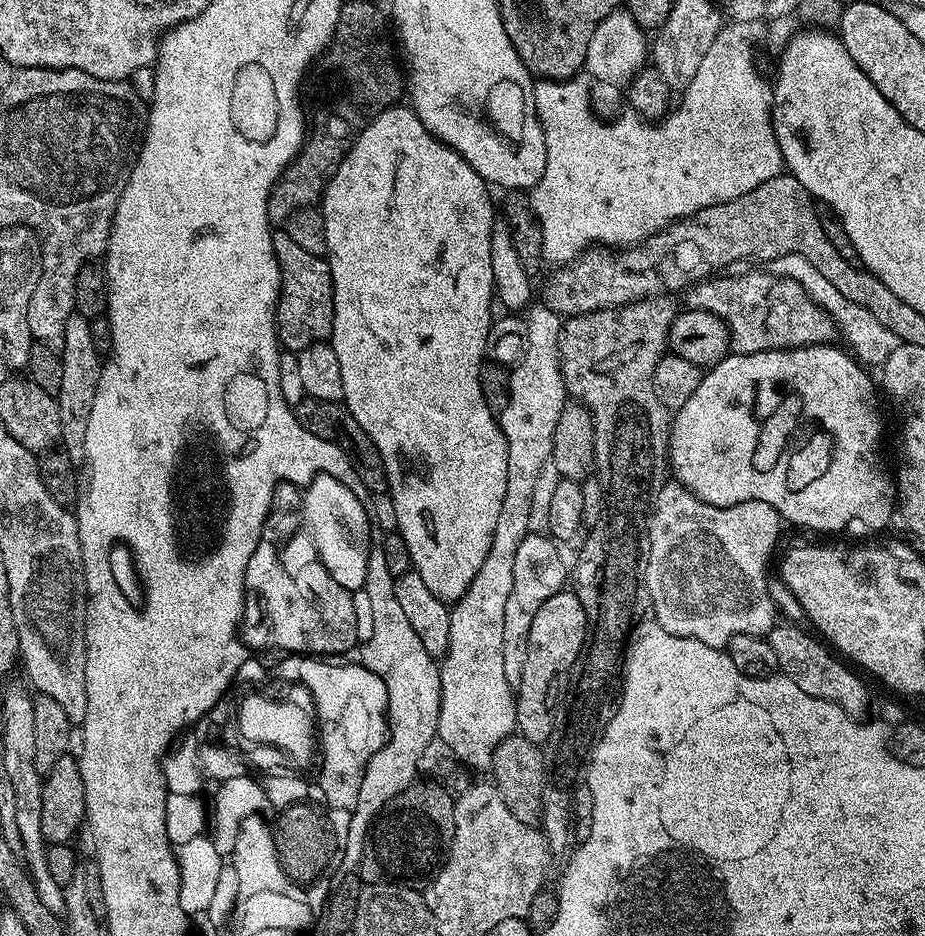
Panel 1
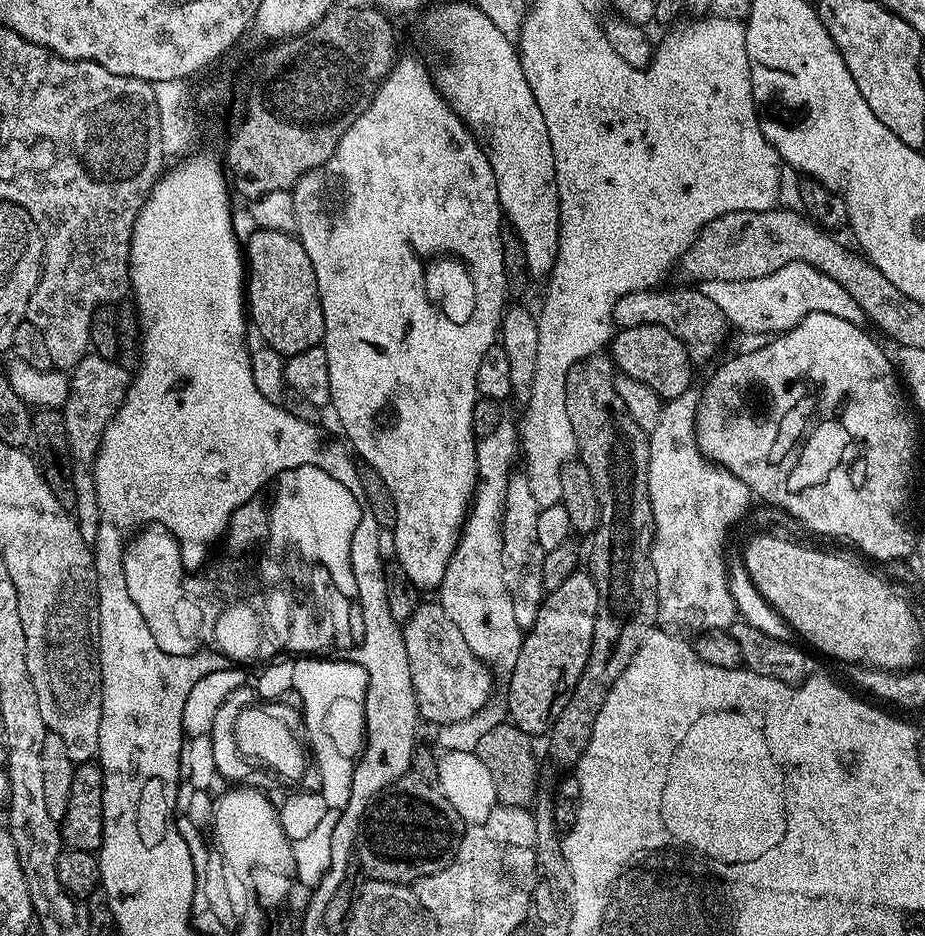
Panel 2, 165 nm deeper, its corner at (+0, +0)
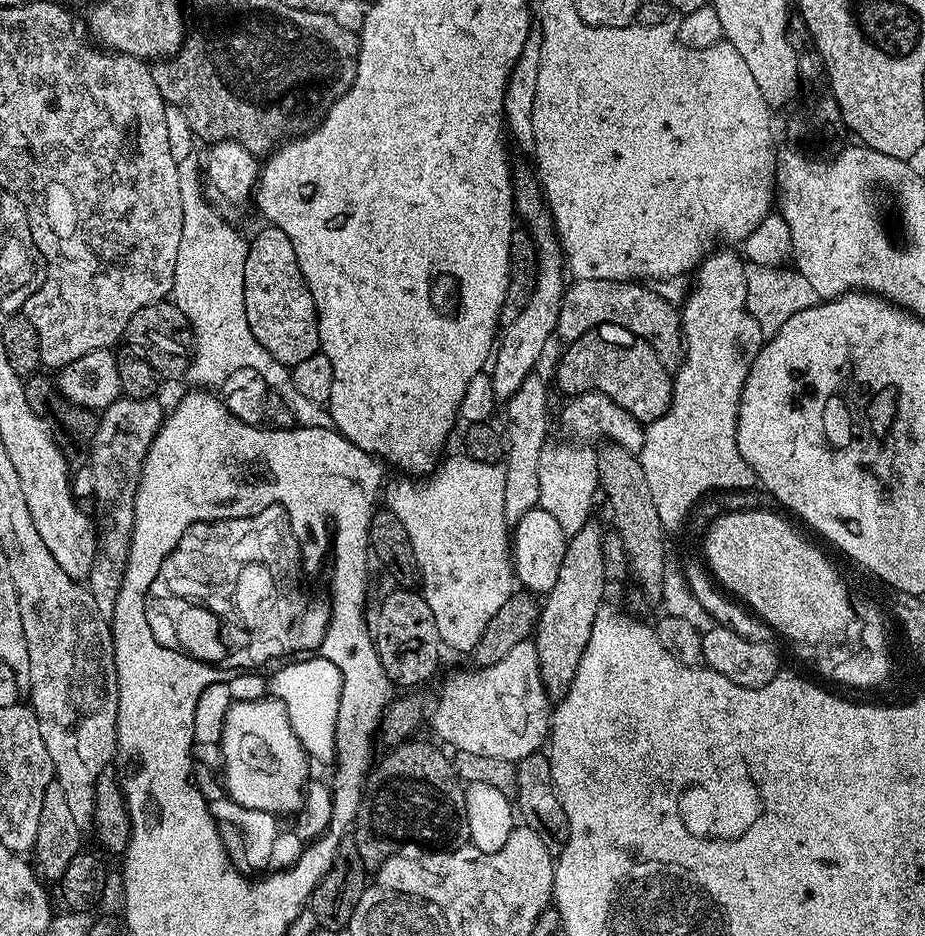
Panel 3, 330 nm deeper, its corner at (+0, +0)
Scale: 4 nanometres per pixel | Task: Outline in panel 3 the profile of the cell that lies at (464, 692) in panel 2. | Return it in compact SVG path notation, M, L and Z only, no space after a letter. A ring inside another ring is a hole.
M531 639L518 642L510 654L493 664L473 667L473 672L452 672L440 684L436 705L432 708L432 728L437 741L466 754L482 754L486 758L518 761L541 751L550 736L550 701L542 686L538 670L538 650Z

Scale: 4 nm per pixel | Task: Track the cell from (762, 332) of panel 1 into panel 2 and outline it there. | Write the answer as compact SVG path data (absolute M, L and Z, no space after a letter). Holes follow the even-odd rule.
M695 287L676 288L673 292L656 291L660 290L645 290L643 292L622 294L622 298L618 298L618 302L614 302L614 310L612 311L613 325L620 330L642 326L643 324L662 326L666 330L670 330L670 334L674 334L674 338L678 338L684 343L688 351L688 357L692 359L693 365L700 366L700 364L706 363L719 350L720 343L724 340L726 321L722 310L718 310L718 306L714 306L714 302L710 302L710 298L703 296Z

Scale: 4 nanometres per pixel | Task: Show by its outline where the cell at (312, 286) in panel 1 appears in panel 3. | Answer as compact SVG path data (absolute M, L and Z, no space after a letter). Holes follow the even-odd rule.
M271 226L251 237L246 254L246 322L250 322L250 330L254 338L278 362L294 365L310 358L310 354L320 351L320 318L316 314L316 303L310 294L310 286L306 286L306 278L298 266L298 254L294 254L294 242L282 234L282 230Z

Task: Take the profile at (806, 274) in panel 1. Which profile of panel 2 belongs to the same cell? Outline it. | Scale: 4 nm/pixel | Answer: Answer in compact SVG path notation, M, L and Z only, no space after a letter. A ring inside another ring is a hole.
M797 260L762 278L750 278L742 282L706 280L699 285L698 291L710 298L710 302L714 302L718 310L722 310L729 325L734 324L742 331L753 332L756 336L767 337L769 334L789 332L810 314L834 314L834 318L859 325L863 325L866 320L858 302L854 302L854 298L850 298L850 294L842 286L838 286L834 278Z

